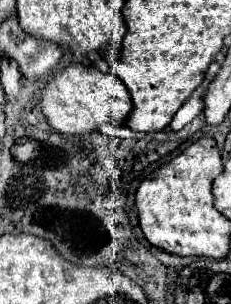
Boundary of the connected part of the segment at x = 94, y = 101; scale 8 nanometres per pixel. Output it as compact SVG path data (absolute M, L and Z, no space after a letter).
M71 63L53 75L41 89L41 111L55 131L83 135L95 131L95 127L103 123L123 123L131 113L131 97L113 71L105 73L95 65Z

